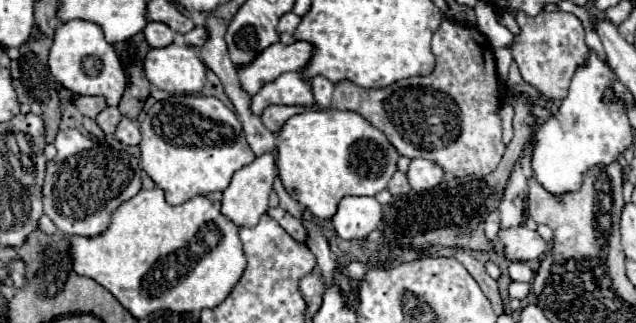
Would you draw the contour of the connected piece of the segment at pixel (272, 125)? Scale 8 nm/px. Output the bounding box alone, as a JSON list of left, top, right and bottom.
[262,105,308,133]

